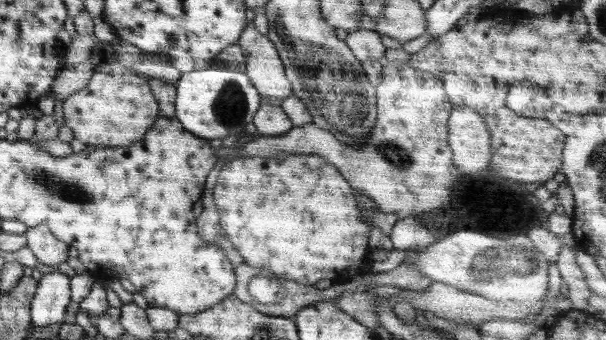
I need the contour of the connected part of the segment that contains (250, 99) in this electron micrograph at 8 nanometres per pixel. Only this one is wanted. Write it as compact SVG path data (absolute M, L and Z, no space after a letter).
M216 62L205 70L182 73L175 82L175 117L188 132L203 139L223 139L226 136L243 134L246 124L253 122L253 116L261 105L261 96L254 88L250 77L245 74L243 68L236 65Z

